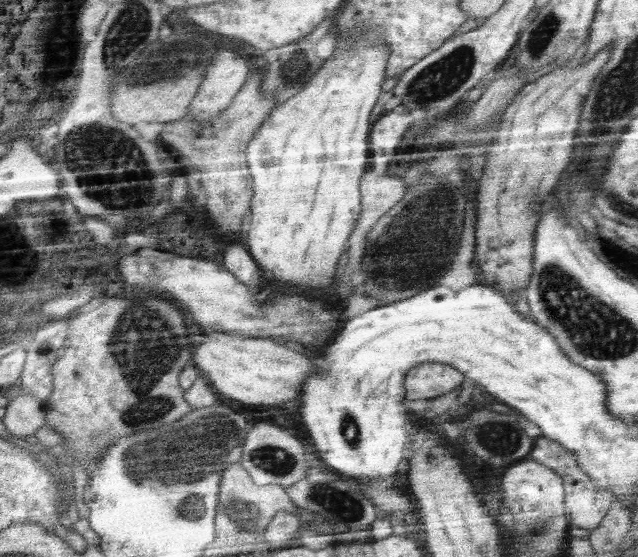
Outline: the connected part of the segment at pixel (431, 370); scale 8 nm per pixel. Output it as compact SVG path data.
M444 363L418 365L405 378L406 401L433 399L458 388L465 373Z

